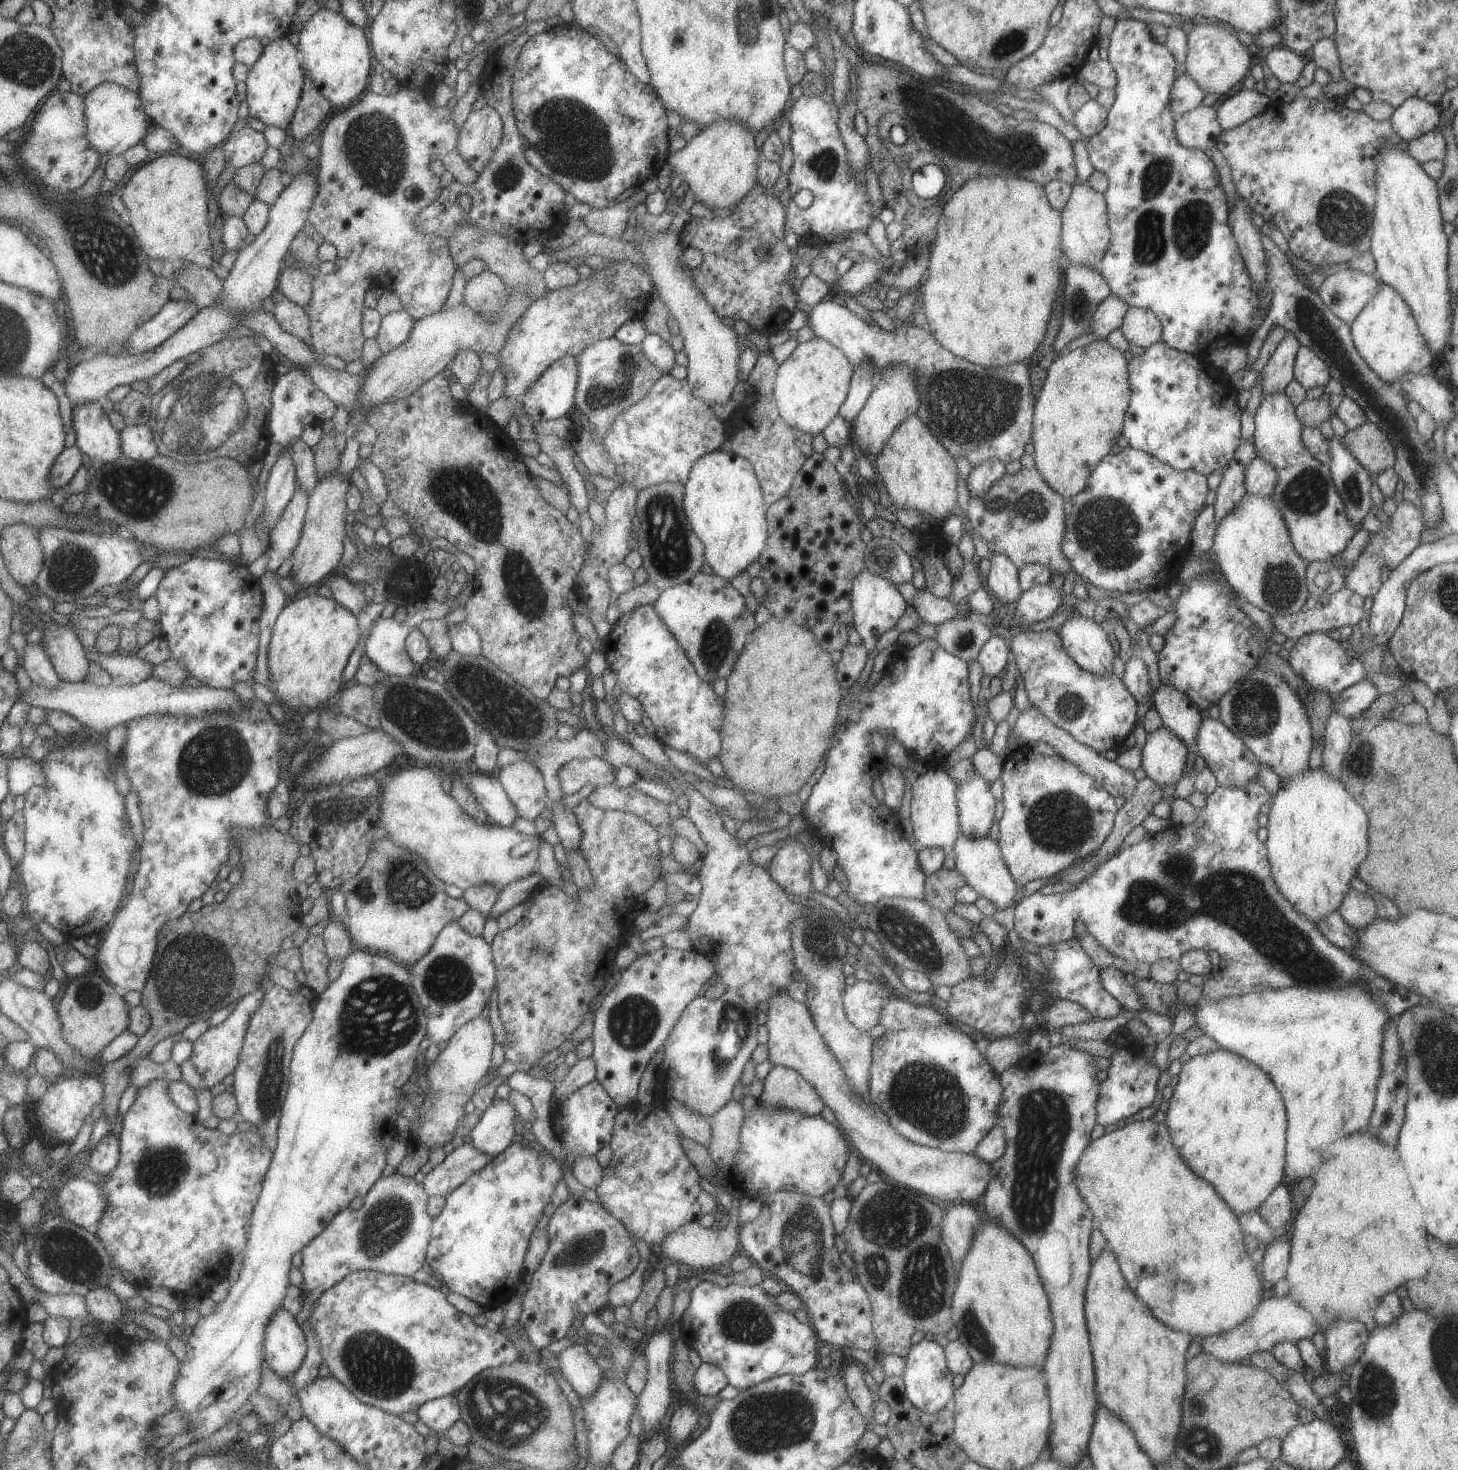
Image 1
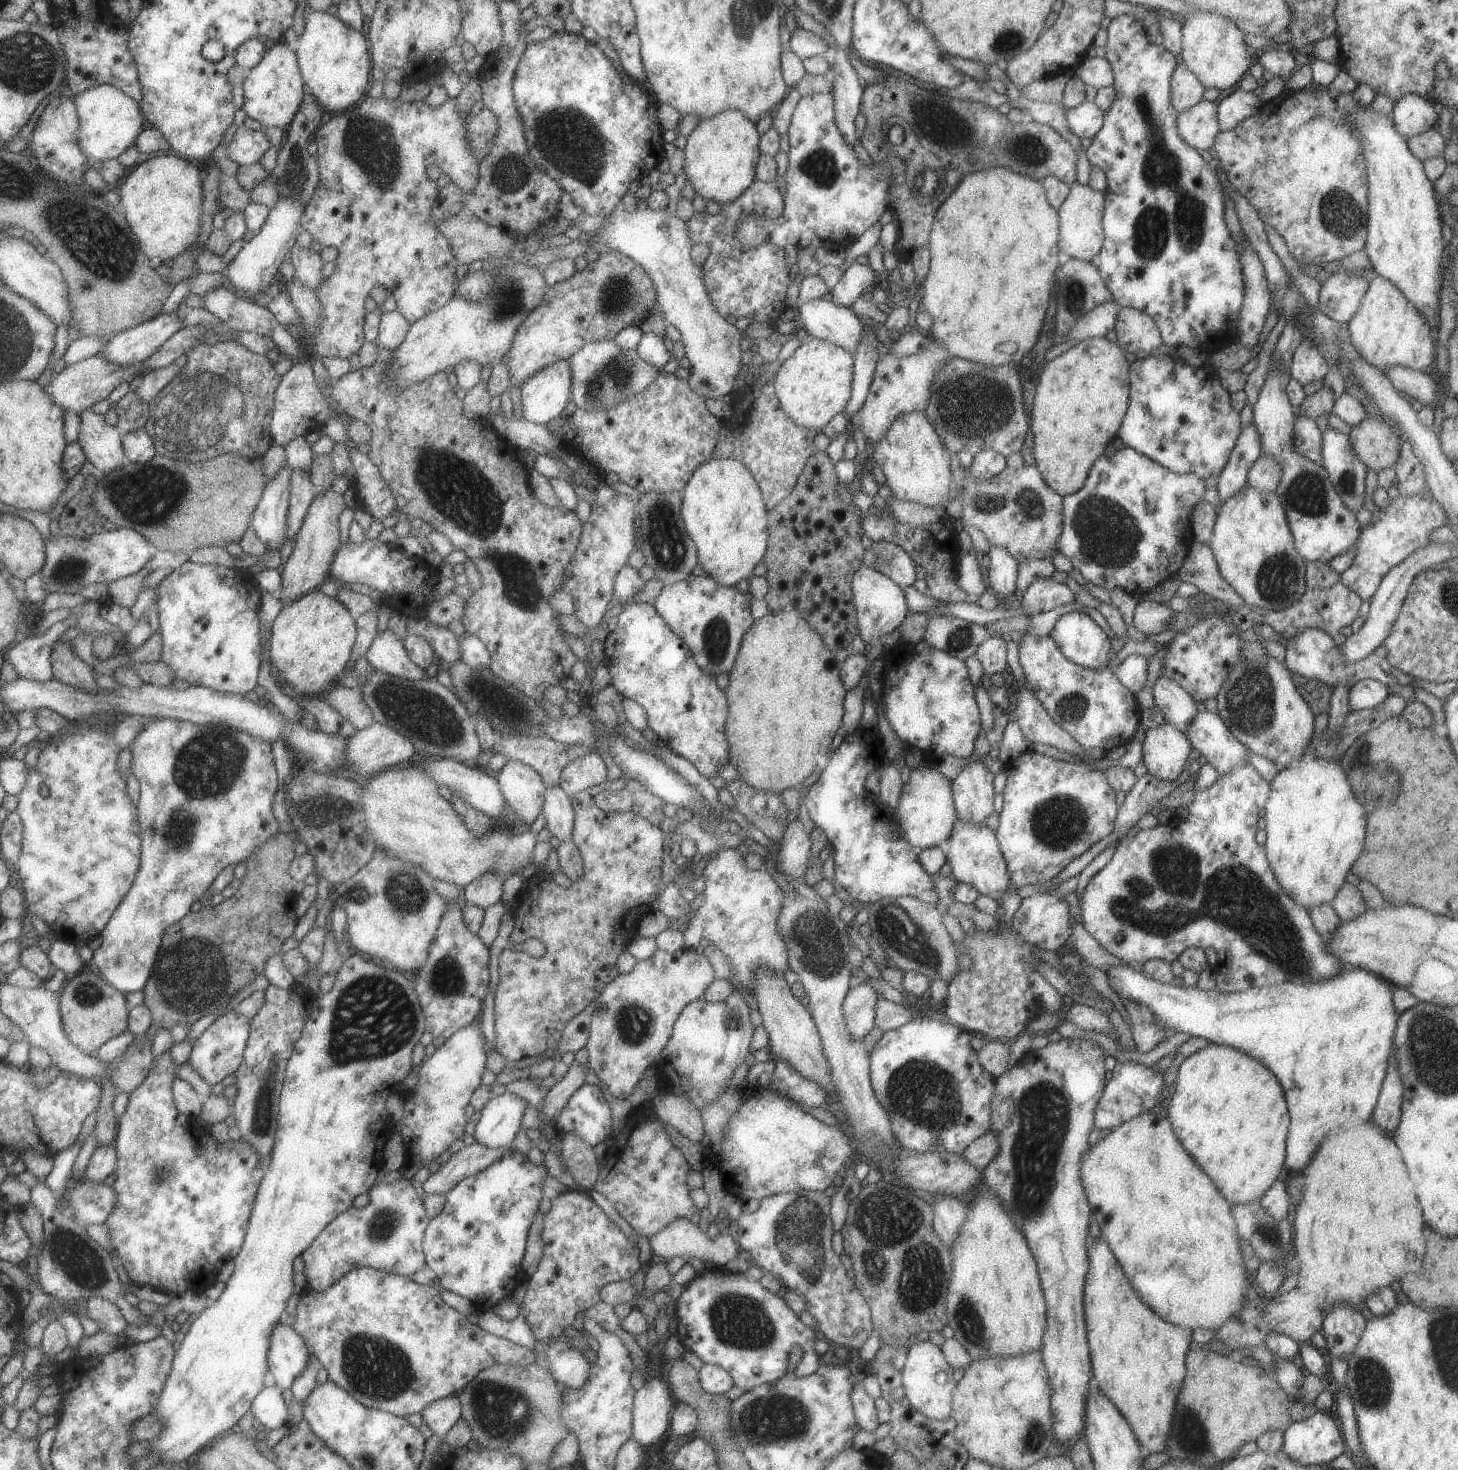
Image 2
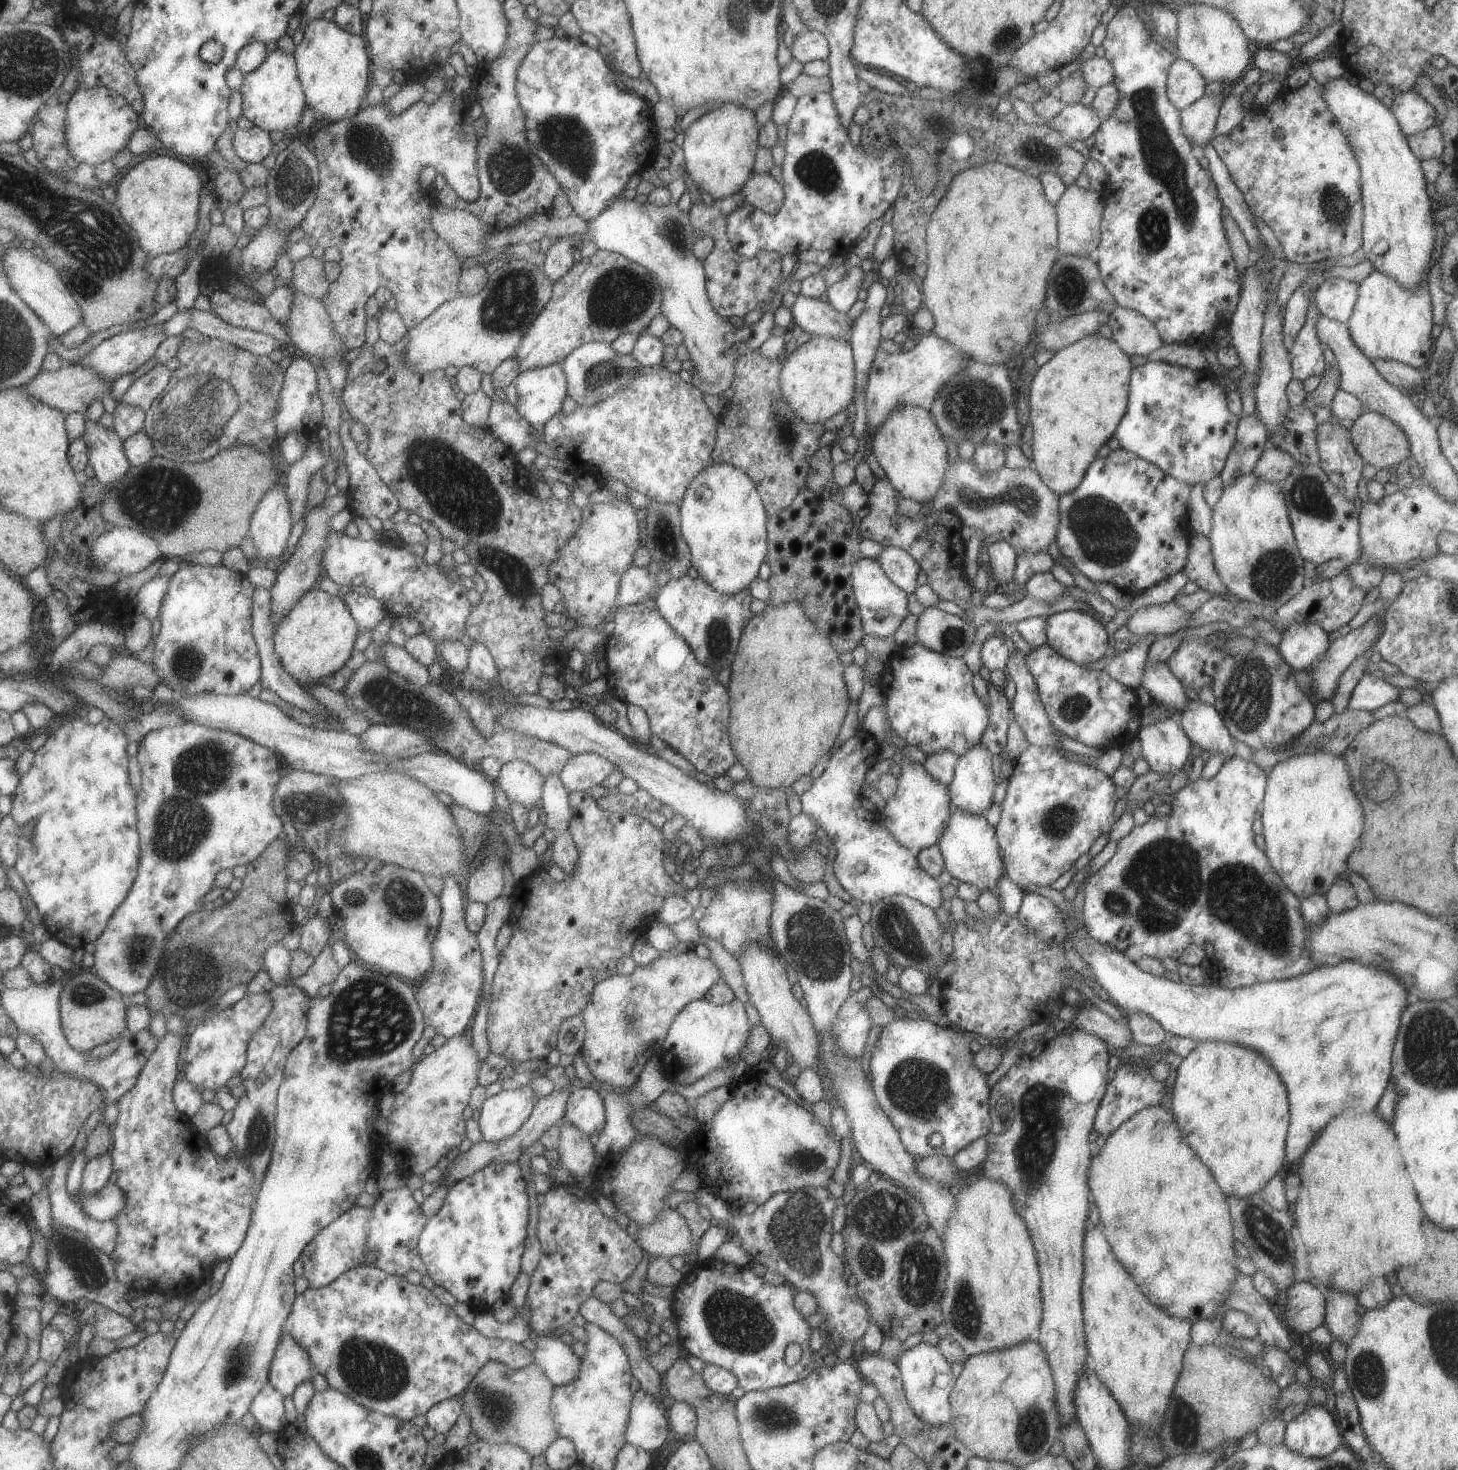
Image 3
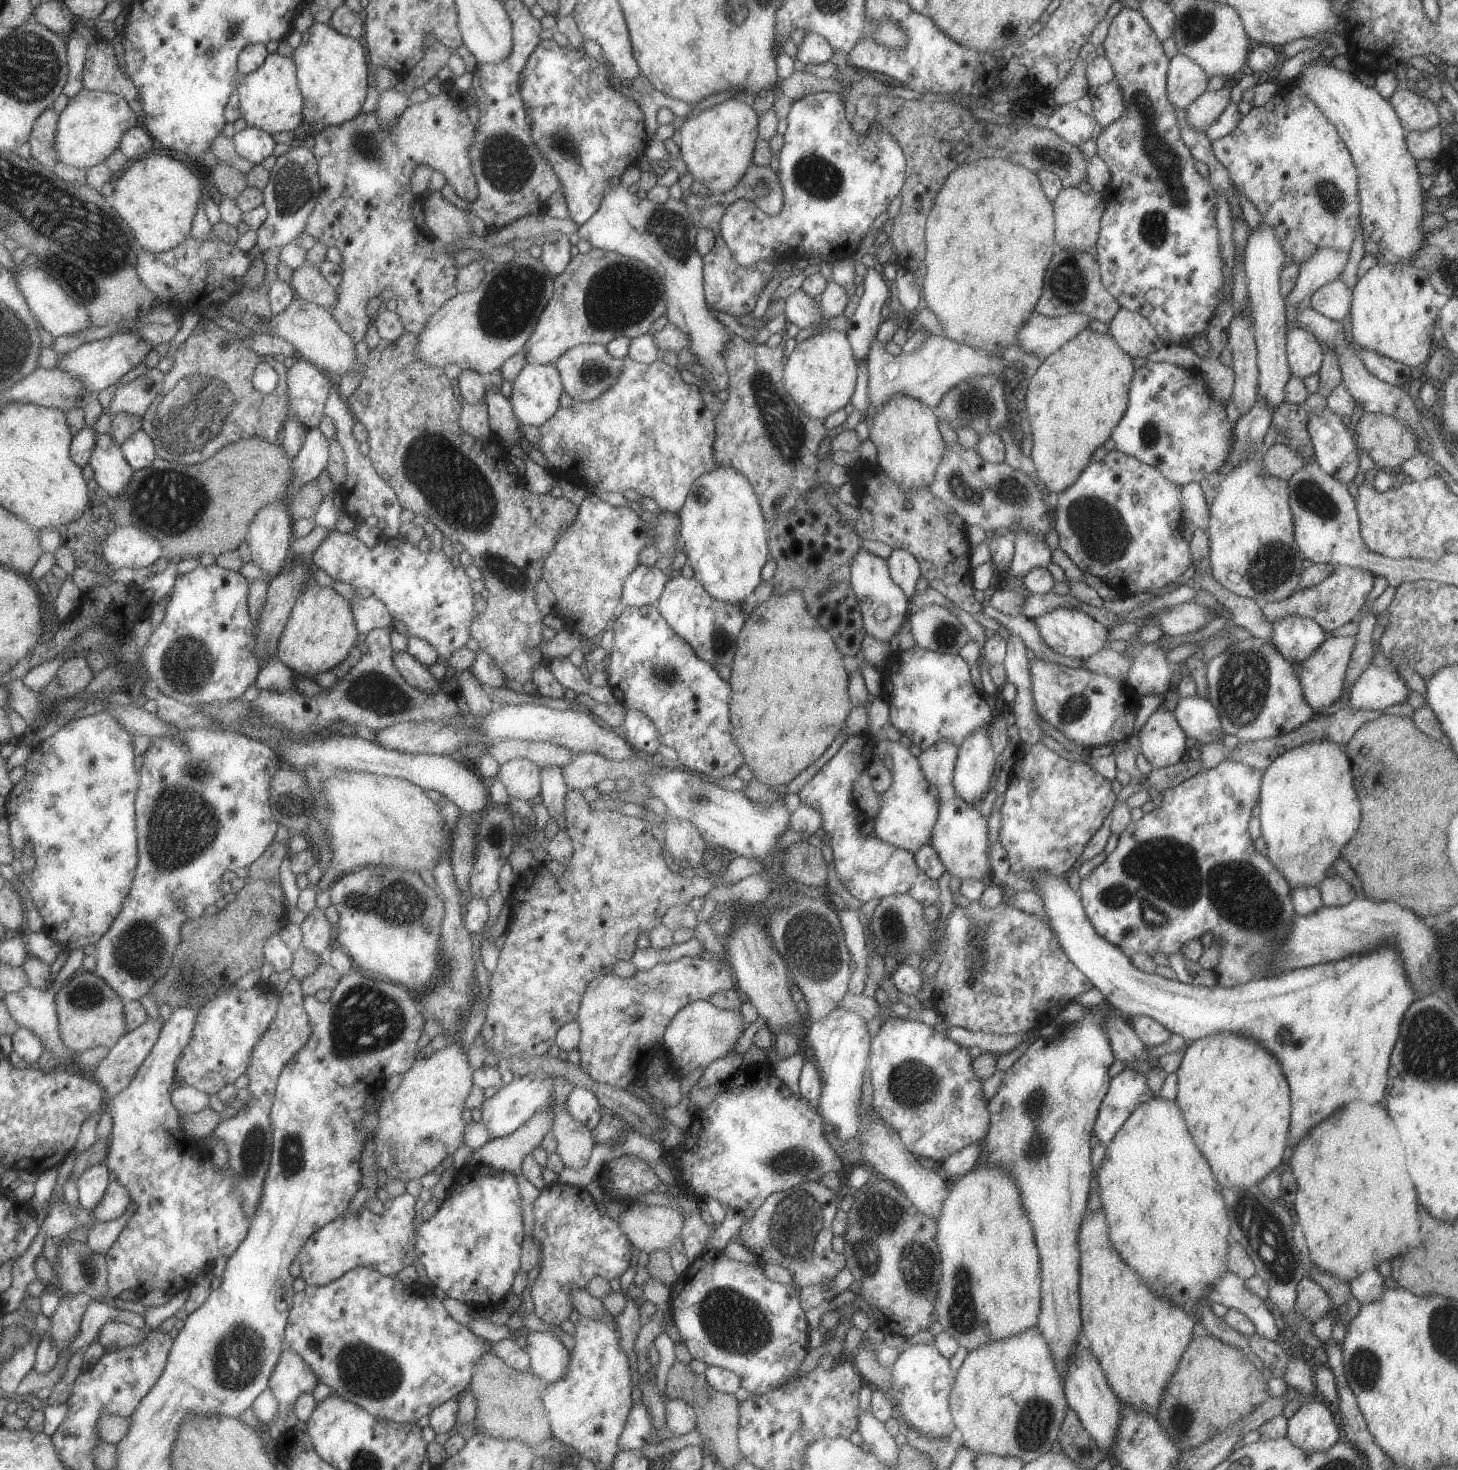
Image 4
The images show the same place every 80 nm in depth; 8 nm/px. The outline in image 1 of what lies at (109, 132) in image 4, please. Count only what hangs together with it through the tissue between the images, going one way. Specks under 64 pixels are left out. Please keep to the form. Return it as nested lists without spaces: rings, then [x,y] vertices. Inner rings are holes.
[[[104,82],[86,94],[85,98],[88,137],[103,158],[106,154],[124,155],[136,144],[144,142],[144,138],[154,127],[153,120],[147,114],[146,103],[142,99],[142,95],[119,83]]]

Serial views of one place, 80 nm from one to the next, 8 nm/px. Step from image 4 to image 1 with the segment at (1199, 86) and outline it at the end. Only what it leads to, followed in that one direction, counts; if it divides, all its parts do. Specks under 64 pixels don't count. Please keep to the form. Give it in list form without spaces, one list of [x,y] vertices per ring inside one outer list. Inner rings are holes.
[[[1187,73],[1179,76],[1173,81],[1170,90],[1170,109],[1175,119],[1192,108],[1199,106],[1203,100],[1204,92],[1197,86]]]

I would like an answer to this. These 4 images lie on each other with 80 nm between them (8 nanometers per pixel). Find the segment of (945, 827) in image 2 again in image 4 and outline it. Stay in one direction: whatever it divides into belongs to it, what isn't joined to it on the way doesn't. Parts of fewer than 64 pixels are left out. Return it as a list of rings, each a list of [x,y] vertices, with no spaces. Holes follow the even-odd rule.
[[[899,741],[877,743],[877,751],[888,754],[893,762],[892,785],[879,796],[880,808],[873,820],[873,832],[883,842],[906,850],[912,855],[930,842],[931,831],[938,817],[937,787],[924,776],[918,759],[911,756],[908,749]]]

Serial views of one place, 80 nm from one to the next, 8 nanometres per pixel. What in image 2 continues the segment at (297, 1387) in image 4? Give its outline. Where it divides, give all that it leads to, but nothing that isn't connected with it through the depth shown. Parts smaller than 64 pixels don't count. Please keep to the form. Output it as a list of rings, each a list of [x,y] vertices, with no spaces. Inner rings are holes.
[[[288,1320],[279,1323],[272,1334],[268,1356],[270,1372],[281,1390],[291,1390],[312,1357],[304,1336]]]

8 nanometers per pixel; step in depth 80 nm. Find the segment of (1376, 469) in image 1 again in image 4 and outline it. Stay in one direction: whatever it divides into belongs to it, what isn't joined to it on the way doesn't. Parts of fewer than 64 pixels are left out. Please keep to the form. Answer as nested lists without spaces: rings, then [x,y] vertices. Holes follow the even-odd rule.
[[[1363,412],[1355,426],[1354,443],[1363,454],[1367,454],[1376,468],[1390,470],[1401,465],[1405,460],[1417,454],[1416,436],[1410,426],[1404,425],[1396,418],[1388,417],[1381,413]]]

